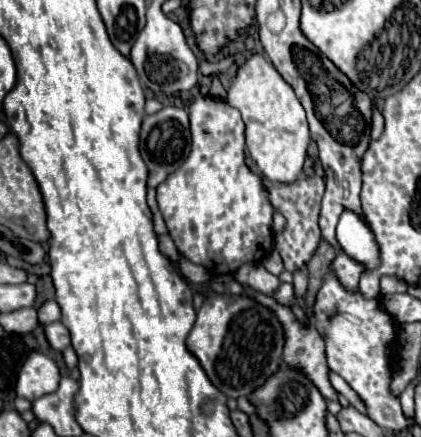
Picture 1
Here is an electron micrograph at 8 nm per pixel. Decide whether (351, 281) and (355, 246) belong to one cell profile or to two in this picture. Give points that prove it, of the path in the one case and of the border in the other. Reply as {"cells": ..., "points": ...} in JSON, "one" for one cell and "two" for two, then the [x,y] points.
{"cells":"two","points":[[344,252],[347,253],[347,255],[353,257],[355,261],[360,261],[361,263],[364,263],[365,267],[367,267],[366,272]]}

